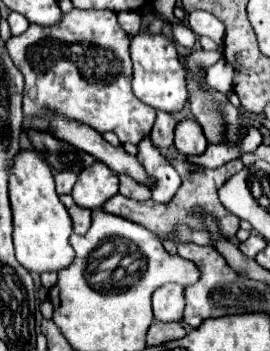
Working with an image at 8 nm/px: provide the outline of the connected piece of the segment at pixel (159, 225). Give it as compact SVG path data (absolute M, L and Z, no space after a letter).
M176 158L176 160L170 160L170 162L172 162L172 166L178 170L178 174L180 174L180 178L182 178L182 186L178 188L178 192L174 194L174 198L172 198L172 202L170 202L168 206L156 204L154 200L138 202L138 200L126 198L126 196L122 196L122 194L116 194L116 196L112 196L112 198L102 206L104 212L108 212L108 214L116 214L116 216L122 216L122 218L132 220L132 222L136 222L136 224L142 224L144 228L148 228L150 232L154 232L154 234L158 236L162 242L164 250L171 255L176 255L176 248L173 243L165 239L165 236L168 236L168 234L172 232L174 224L182 222L182 224L188 224L188 226L192 226L192 228L196 228L196 230L202 228L200 218L192 214L192 210L194 210L196 206L200 206L204 212L216 216L218 222L220 222L220 230L222 230L222 234L228 236L228 238L232 238L232 236L238 232L238 224L240 224L240 220L238 220L234 214L230 214L226 208L220 206L220 200L218 200L218 188L220 188L220 184L224 184L224 180L228 180L232 174L236 174L236 172L242 170L242 162L240 162L240 160L232 160L232 162L228 162L228 164L224 164L224 166L220 166L220 168L214 168L214 170L200 168L198 164L192 164L192 162L182 160L182 158Z

